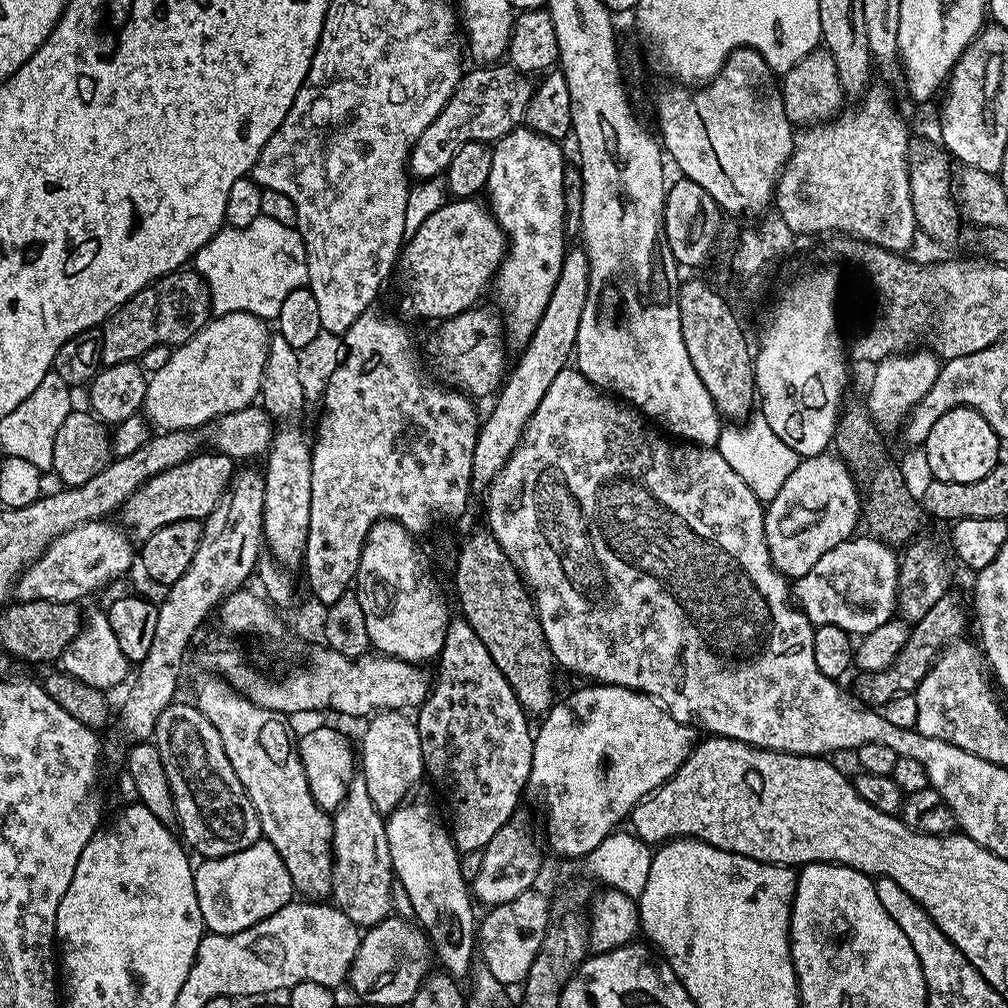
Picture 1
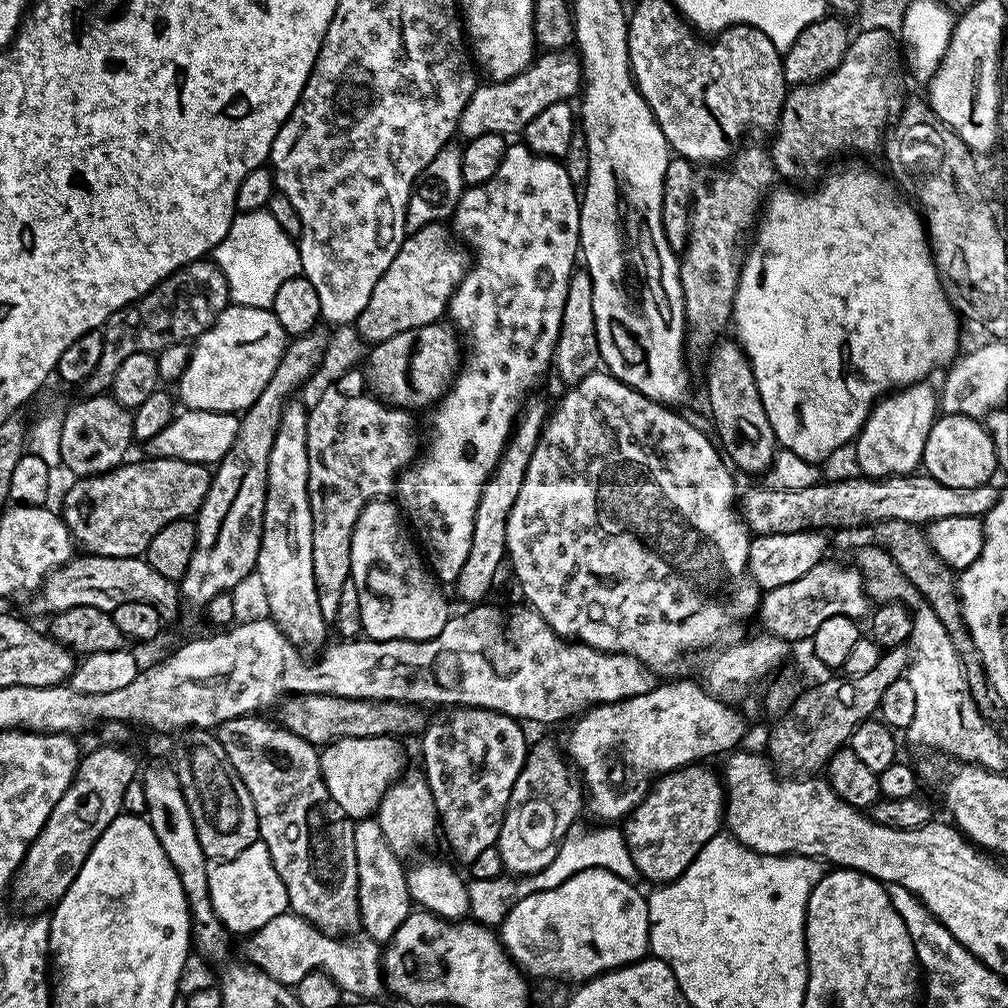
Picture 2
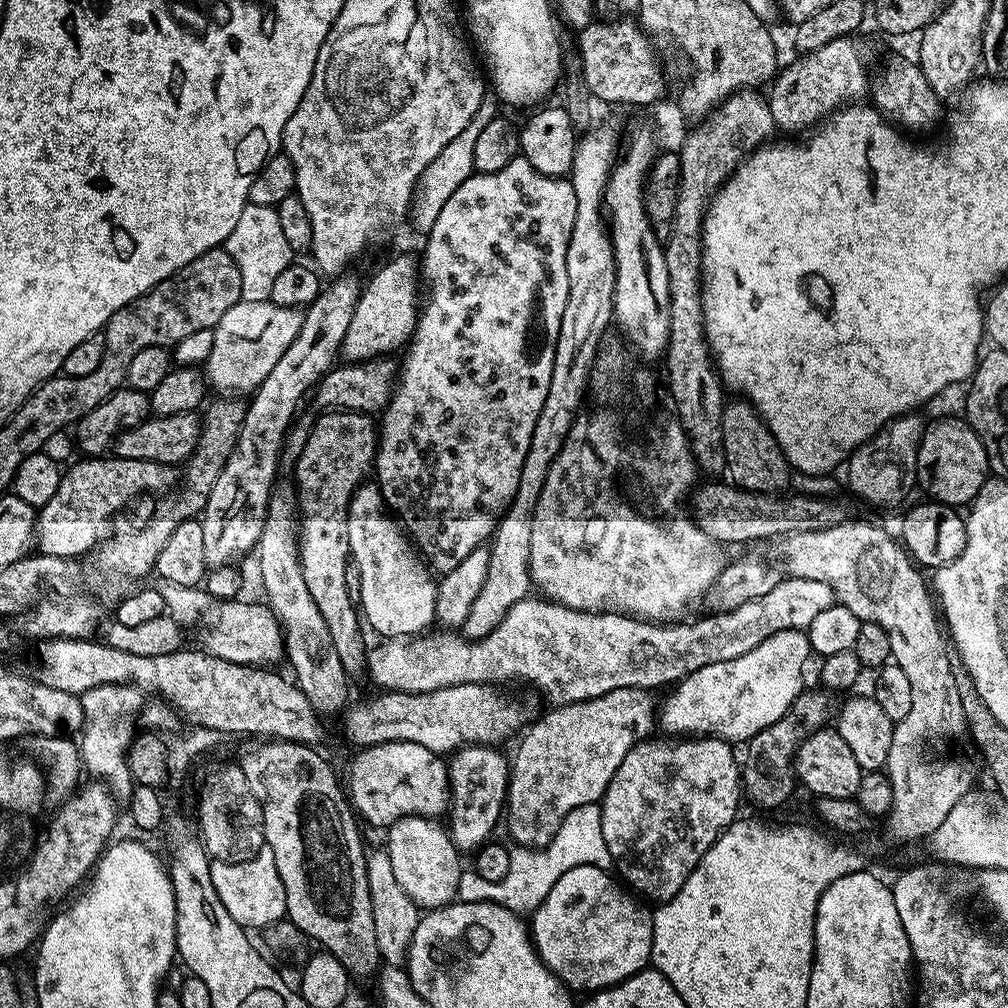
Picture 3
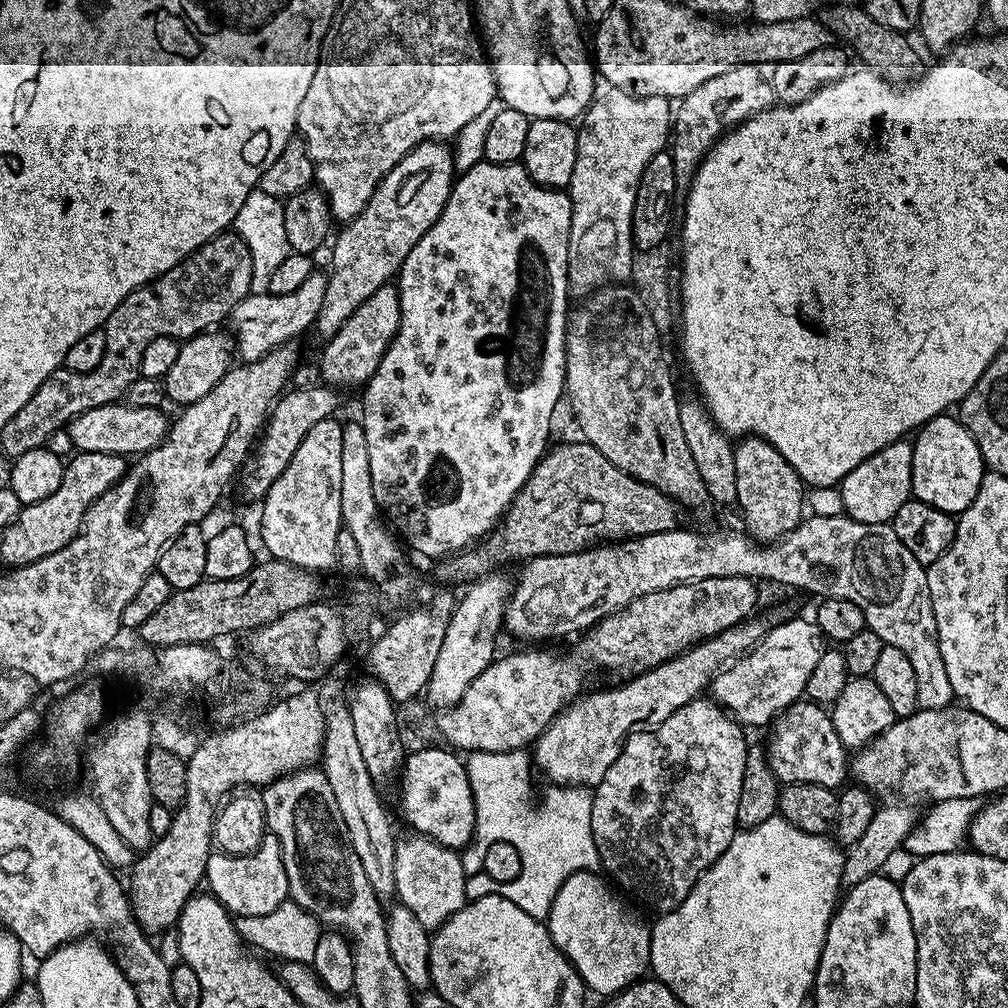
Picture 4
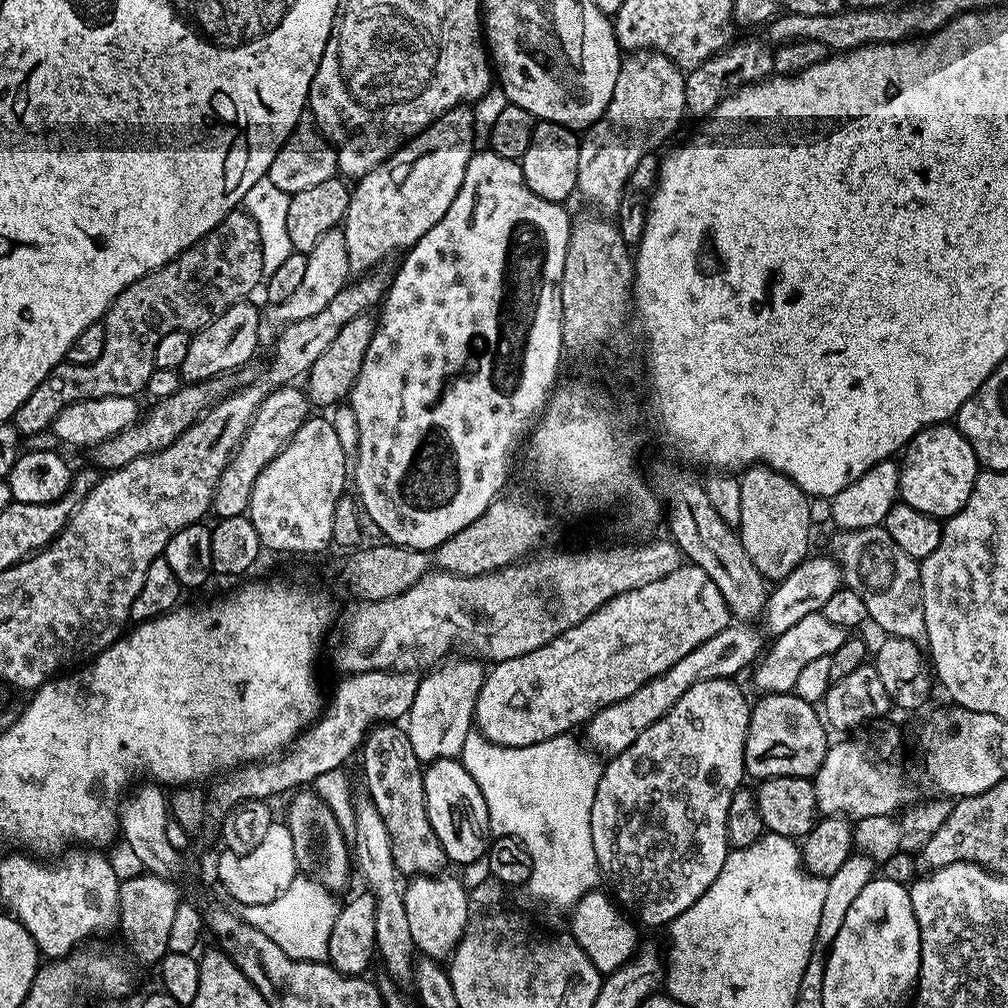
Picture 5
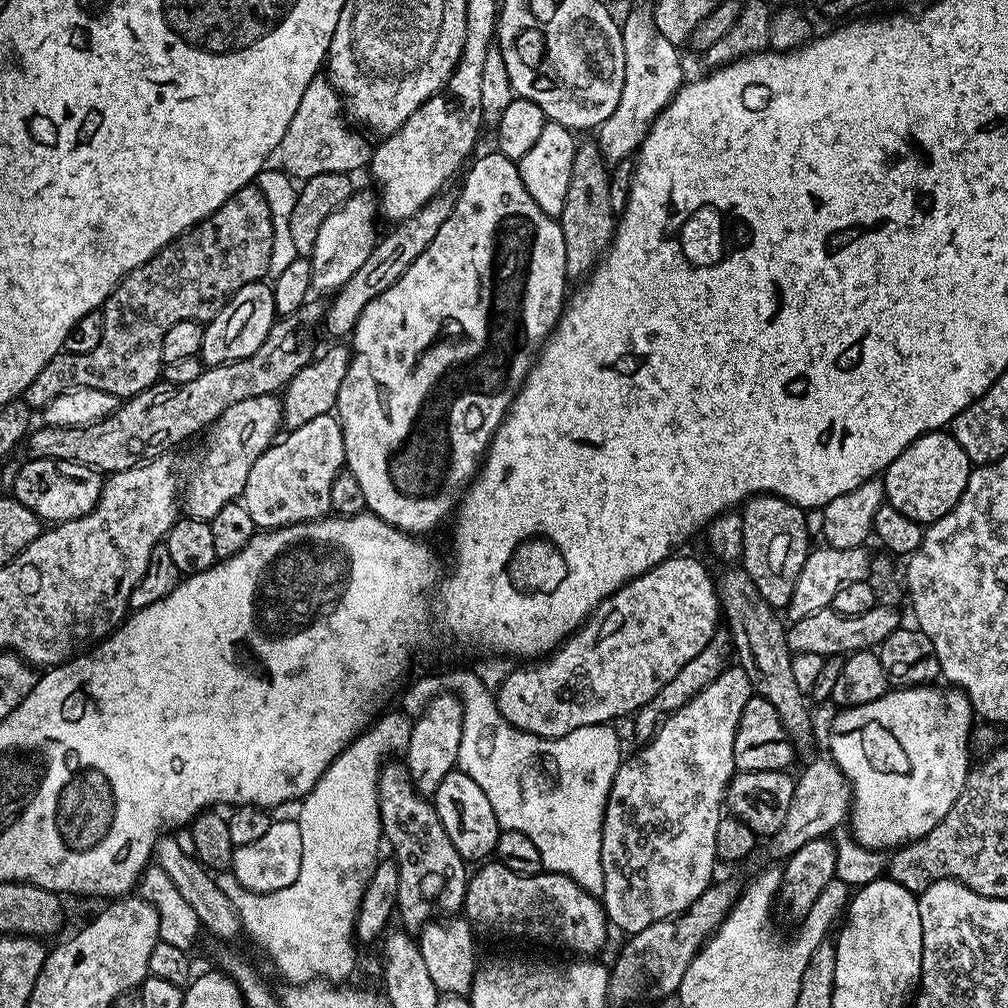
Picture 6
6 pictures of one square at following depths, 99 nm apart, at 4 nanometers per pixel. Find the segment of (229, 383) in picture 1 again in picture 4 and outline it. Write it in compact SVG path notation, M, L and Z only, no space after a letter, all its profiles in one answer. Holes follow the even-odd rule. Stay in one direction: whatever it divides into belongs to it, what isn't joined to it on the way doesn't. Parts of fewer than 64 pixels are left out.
M313 270L310 278L298 286L298 290L290 290L290 294L273 296L271 294L250 294L240 305L233 310L230 317L230 324L236 327L234 331L234 348L239 359L244 362L261 360L266 354L270 354L275 348L295 341L295 336L300 336L304 331L311 329L316 322L318 310L322 310L322 298L326 298L326 286L328 285L327 275L320 270Z

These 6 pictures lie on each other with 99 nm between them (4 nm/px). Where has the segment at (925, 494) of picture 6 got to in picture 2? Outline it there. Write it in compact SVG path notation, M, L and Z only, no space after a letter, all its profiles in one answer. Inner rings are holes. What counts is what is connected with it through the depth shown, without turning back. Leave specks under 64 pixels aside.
M941 415L932 423L924 447L923 471L942 486L973 488L989 483L998 472L995 444L987 427L979 419L970 416Z

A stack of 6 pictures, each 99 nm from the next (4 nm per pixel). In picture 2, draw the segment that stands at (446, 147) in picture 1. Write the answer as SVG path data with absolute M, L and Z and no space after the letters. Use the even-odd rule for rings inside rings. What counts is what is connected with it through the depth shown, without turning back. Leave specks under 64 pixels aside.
M572 50L545 51L533 59L526 71L519 72L514 78L493 80L477 86L472 92L470 102L466 102L466 110L462 110L460 115L459 135L464 135L463 139L469 141L491 132L523 133L525 126L534 118L538 118L538 114L546 110L546 106L571 101L571 96L575 97L581 88L579 55Z

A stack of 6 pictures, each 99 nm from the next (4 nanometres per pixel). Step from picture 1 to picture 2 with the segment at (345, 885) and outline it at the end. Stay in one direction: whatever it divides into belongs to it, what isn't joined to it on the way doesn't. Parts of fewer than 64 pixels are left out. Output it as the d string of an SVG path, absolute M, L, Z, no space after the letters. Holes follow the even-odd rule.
M376 818L355 821L354 858L358 866L358 910L360 928L369 940L387 942L406 922L408 913L413 911L414 901L408 892L408 873L401 857L390 848L382 834Z

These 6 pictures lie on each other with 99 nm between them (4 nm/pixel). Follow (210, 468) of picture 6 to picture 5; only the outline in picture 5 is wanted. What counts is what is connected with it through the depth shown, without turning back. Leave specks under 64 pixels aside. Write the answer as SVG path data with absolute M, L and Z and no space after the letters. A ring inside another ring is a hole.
M295 383L286 384L283 388L273 388L258 406L246 434L240 445L232 453L232 459L222 470L220 480L216 483L216 493L212 496L211 511L217 512L219 519L234 518L247 513L250 494L254 490L254 482L258 482L258 474L278 458L278 454L298 434L298 430L310 419L310 401L307 391Z

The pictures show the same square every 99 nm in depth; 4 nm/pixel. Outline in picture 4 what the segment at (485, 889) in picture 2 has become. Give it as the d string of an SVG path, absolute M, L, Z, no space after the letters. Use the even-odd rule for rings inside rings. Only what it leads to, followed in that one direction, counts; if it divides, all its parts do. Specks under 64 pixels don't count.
M524 750L515 752L473 752L467 757L466 767L468 781L476 803L476 835L472 843L463 849L462 857L465 865L479 865L486 858L489 844L494 842L510 842L514 850L522 858L522 870L518 878L508 884L499 885L499 895L510 898L526 914L535 920L547 921L551 912L551 904L571 875L575 872L596 872L601 867L599 852L595 846L594 834L591 832L591 804L593 793L587 787L552 786L545 794L544 801L535 808L532 805L532 772L534 764L529 753Z

